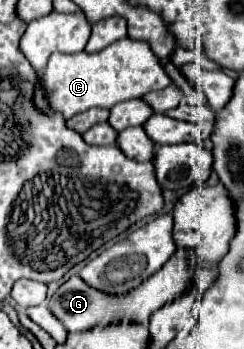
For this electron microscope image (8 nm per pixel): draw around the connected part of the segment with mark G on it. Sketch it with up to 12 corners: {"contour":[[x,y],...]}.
{"contour":[[178,248],[124,294],[72,276],[48,308],[68,332],[134,322],[184,296],[198,274]]}

